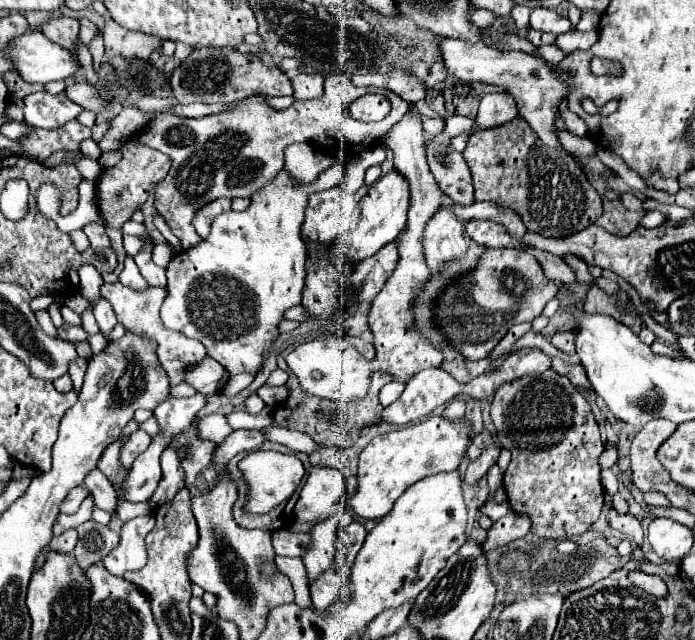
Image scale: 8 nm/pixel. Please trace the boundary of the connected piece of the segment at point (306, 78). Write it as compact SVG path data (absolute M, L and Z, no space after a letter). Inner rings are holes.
M313 73L313 75L297 75L293 79L293 99L295 101L307 101L307 99L317 99L323 95L323 75Z

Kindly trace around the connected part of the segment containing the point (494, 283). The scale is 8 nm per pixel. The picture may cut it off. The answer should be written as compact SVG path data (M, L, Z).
M485 249L477 269L459 277L439 297L435 321L455 349L469 361L479 361L495 349L513 325L539 317L557 291L559 285L545 277L539 261L533 259L531 253L517 249Z

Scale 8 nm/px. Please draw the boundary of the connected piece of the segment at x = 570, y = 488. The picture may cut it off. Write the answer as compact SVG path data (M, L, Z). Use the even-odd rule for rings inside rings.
M555 371L519 377L497 389L491 405L491 419L495 423L499 441L513 453L513 459L503 475L503 485L511 509L529 517L531 533L537 537L565 539L585 533L601 515L605 491L601 487L601 469L597 463L599 455L603 453L603 441L583 393L579 393L579 389L571 385L567 377Z

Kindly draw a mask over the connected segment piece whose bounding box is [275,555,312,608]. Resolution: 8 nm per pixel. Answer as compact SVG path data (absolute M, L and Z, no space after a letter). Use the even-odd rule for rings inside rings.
M275 556L275 563L278 569L288 576L290 579L294 591L295 599L294 602L299 605L299 607L307 608L311 607L310 592L308 588L308 579L306 568L300 557L282 557Z

